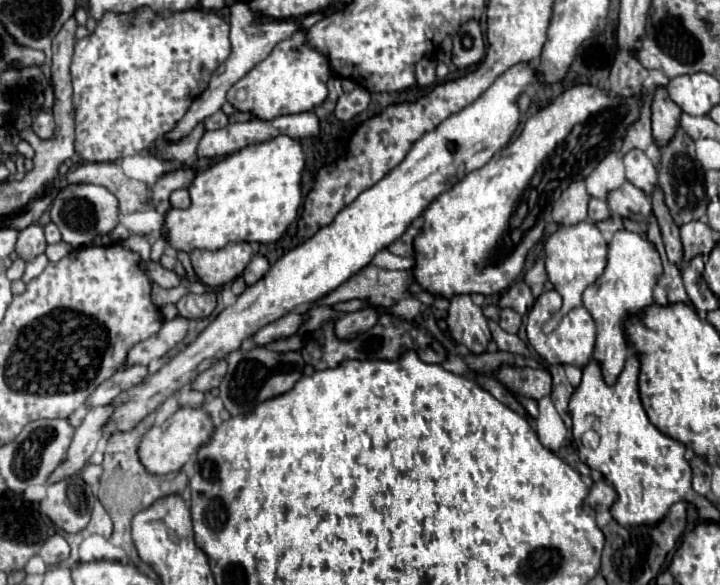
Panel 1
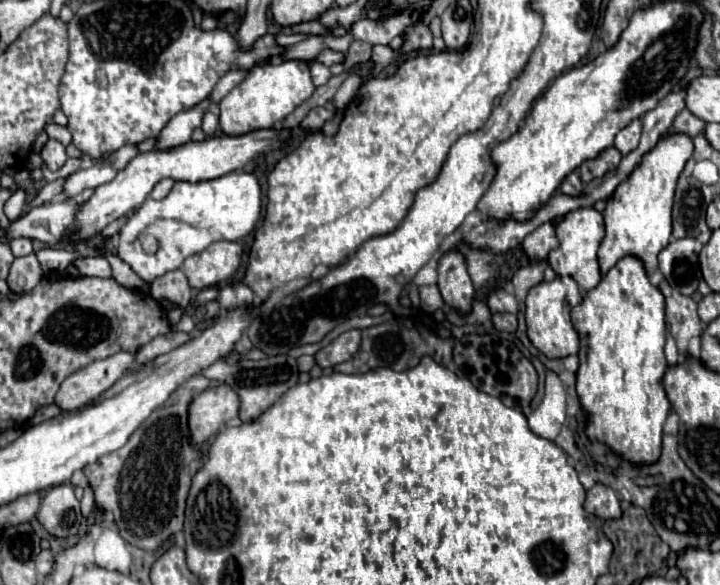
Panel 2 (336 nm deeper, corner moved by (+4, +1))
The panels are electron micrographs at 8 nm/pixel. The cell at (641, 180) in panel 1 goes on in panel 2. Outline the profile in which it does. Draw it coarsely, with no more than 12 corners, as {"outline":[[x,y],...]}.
{"outline":[[630,121],[616,135],[614,147],[628,155],[638,147],[642,121]]}

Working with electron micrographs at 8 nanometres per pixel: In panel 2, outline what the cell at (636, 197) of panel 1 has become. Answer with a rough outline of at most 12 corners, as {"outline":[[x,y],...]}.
{"outline":[[608,147],[578,167],[584,183],[616,169],[622,153]]}

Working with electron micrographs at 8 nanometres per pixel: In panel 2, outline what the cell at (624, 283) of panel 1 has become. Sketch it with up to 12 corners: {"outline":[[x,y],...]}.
{"outline":[[666,133],[608,197],[600,269],[658,269],[692,137]]}

